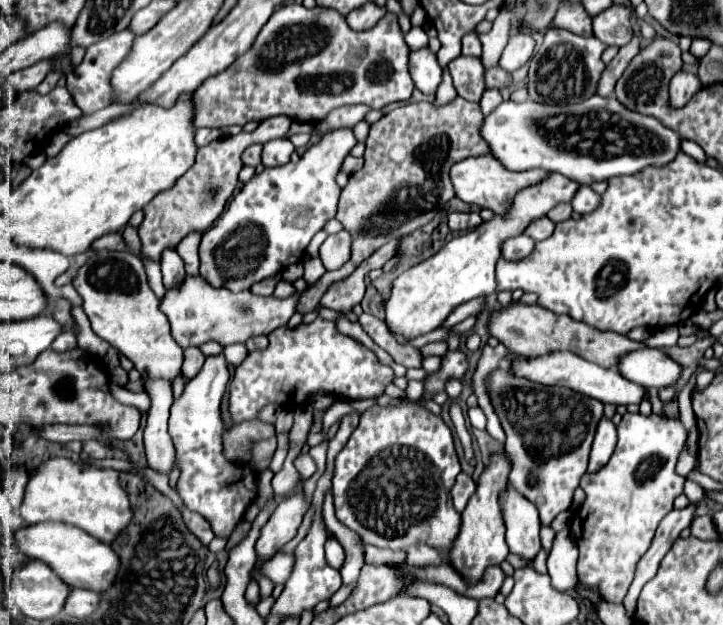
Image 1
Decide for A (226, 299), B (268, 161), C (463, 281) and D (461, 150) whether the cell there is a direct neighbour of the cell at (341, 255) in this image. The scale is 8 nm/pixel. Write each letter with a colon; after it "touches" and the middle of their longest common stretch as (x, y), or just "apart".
A: apart
B: apart
C: apart
D: touches (350, 252)

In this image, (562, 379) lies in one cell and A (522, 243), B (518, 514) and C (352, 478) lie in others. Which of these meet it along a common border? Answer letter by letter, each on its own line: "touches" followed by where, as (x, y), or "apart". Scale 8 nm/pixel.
A: apart
B: apart
C: apart

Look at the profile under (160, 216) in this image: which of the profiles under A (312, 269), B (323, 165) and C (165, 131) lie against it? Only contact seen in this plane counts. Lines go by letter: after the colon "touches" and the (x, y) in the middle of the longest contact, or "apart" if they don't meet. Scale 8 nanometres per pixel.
A: apart
B: touches (220, 215)
C: touches (176, 180)

